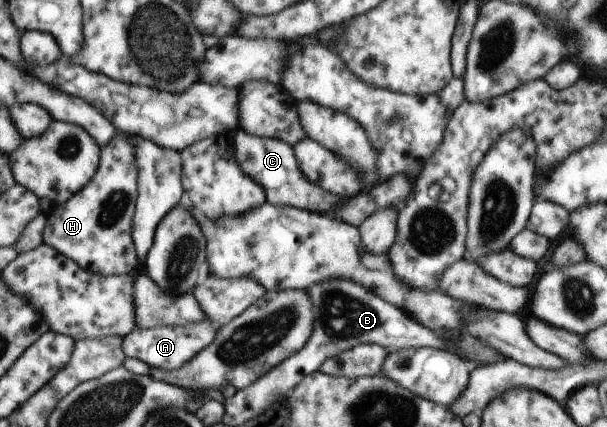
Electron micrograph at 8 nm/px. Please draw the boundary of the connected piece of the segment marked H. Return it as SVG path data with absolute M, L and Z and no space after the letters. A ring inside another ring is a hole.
M119 131L114 140L101 148L101 163L90 184L65 204L54 206L46 213L43 243L101 276L137 273L132 224L139 170L135 166L135 150L131 152L133 146L129 146L129 136L129 132Z

